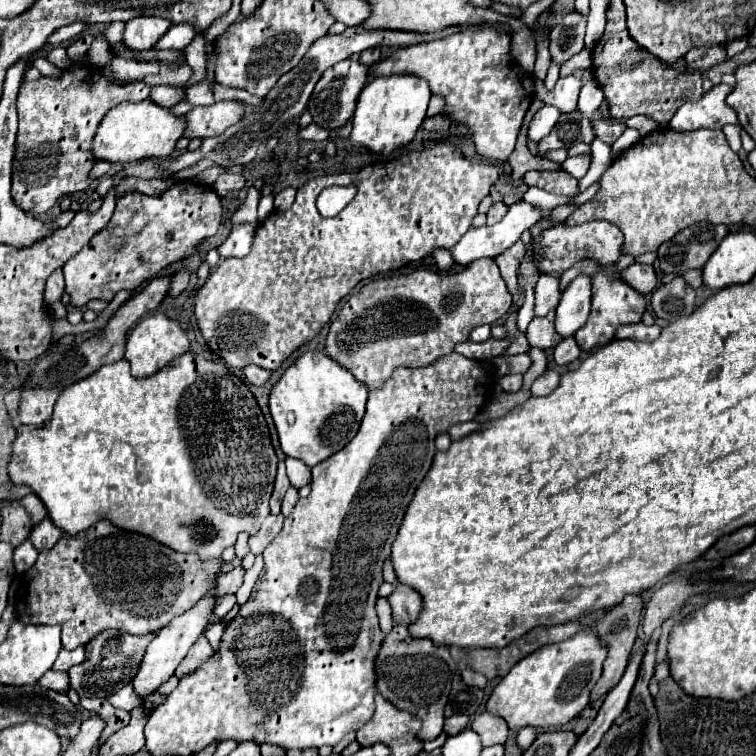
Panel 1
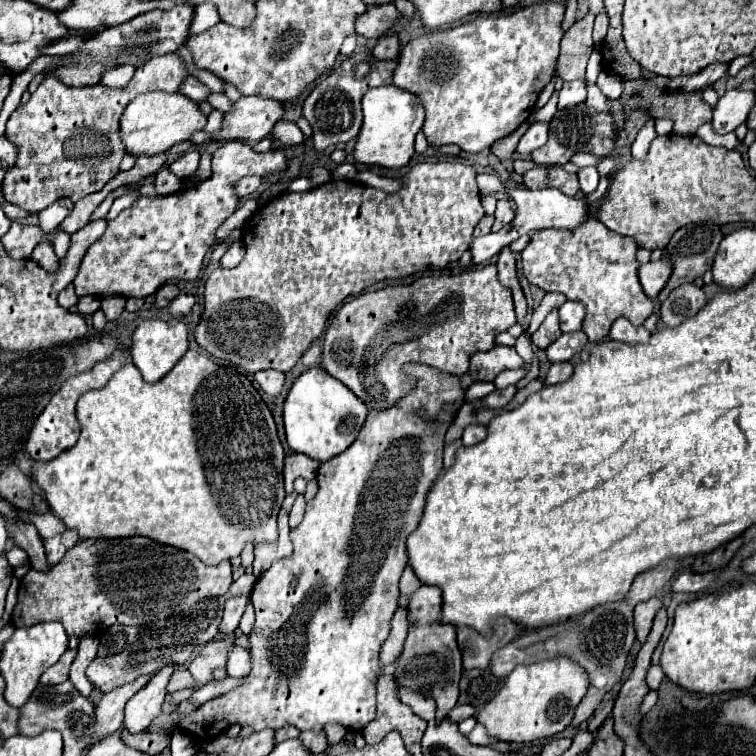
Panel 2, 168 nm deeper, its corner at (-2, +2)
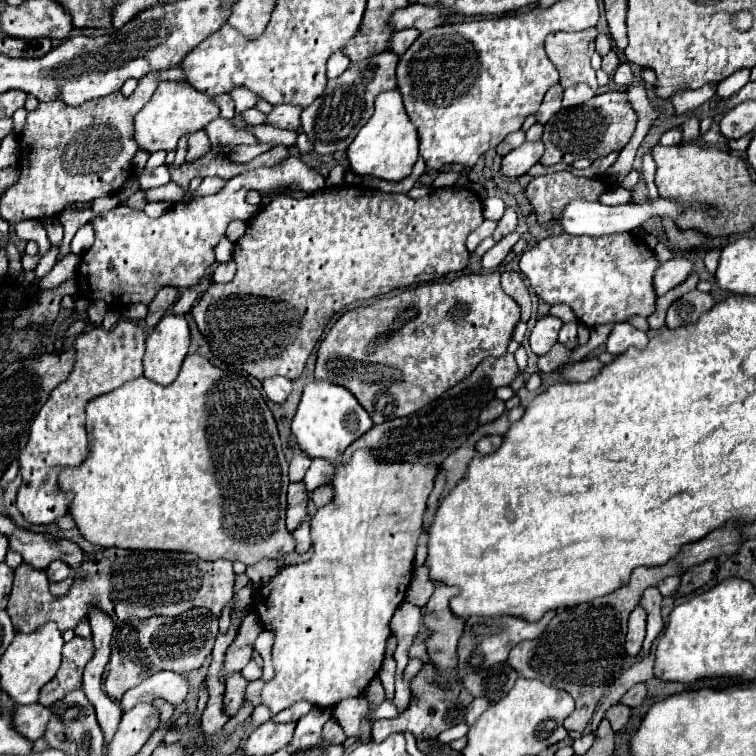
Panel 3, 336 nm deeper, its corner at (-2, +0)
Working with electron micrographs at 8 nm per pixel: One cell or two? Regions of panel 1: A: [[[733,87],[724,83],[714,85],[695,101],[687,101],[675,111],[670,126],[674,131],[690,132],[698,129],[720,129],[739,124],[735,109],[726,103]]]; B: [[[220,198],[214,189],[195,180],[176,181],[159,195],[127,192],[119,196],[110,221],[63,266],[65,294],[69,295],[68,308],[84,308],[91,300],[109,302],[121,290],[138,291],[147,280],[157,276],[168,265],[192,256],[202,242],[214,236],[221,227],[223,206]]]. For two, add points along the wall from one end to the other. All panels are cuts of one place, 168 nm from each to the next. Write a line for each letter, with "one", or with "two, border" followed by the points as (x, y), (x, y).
A: one
B: one

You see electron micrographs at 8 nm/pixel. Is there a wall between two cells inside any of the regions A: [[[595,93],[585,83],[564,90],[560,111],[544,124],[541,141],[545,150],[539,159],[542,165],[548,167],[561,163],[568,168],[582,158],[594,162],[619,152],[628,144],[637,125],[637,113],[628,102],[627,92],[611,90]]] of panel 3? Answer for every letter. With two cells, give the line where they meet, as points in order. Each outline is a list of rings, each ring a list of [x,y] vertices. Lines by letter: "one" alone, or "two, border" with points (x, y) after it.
A: two, border (595, 94), (586, 102), (561, 108)

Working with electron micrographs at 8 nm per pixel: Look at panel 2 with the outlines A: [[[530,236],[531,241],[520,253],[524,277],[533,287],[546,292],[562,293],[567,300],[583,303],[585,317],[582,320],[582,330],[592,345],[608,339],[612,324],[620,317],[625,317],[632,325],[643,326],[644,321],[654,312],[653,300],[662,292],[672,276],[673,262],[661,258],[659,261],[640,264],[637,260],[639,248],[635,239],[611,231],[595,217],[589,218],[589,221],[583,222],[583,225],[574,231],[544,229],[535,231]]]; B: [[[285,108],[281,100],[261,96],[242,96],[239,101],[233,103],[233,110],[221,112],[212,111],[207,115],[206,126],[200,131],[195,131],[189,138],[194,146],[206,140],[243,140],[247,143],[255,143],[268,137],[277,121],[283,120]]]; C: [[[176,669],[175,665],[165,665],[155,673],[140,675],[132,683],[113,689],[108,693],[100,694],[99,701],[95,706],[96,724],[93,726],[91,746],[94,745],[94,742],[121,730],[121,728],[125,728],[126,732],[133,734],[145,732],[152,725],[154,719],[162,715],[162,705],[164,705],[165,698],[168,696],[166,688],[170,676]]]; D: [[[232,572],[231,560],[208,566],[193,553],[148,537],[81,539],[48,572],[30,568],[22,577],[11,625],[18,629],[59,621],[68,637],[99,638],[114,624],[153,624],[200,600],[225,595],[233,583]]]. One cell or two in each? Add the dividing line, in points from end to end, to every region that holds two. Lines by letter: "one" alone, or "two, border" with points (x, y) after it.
A: two, border (641, 264), (637, 268), (639, 283), (641, 289), (652, 300)
B: two, border (223, 112), (222, 124), (217, 130), (211, 133), (200, 130)
C: two, border (155, 673), (125, 703), (122, 720), (123, 727)
D: one

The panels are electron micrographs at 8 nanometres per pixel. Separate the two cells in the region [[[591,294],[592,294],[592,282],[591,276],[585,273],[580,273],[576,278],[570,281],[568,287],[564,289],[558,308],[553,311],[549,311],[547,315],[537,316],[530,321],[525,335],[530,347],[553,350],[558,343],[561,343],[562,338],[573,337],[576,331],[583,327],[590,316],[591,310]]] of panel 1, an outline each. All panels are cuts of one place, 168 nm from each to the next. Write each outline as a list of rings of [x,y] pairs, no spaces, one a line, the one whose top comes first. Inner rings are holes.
[[[580,273],[564,289],[555,310],[555,329],[563,338],[573,337],[590,316],[591,276]]]
[[[555,310],[549,311],[547,315],[537,316],[530,321],[525,335],[530,347],[553,350],[562,341],[555,329]]]

